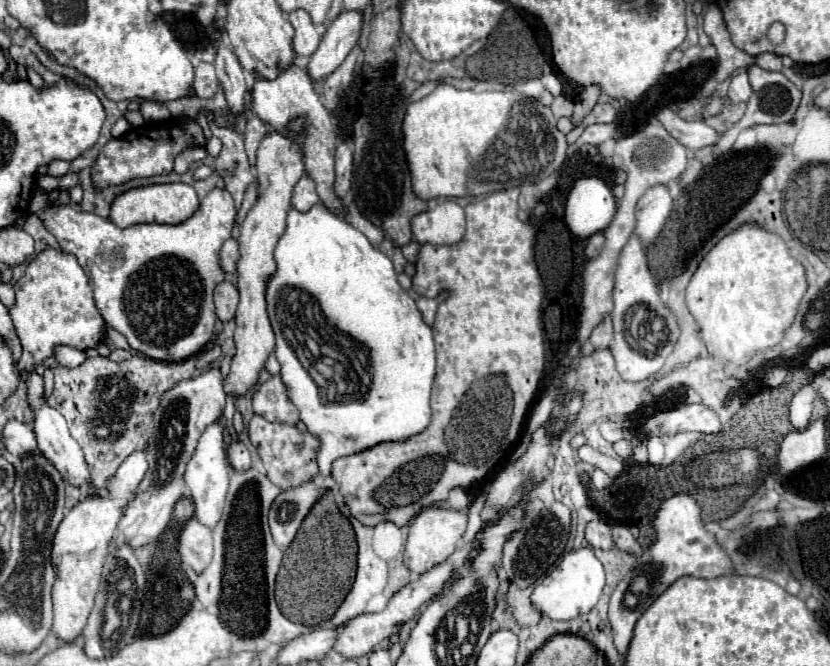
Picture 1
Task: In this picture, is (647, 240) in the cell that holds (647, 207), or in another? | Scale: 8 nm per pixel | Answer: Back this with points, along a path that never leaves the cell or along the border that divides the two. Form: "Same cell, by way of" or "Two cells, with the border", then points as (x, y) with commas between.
Same cell, by way of (647, 224)

